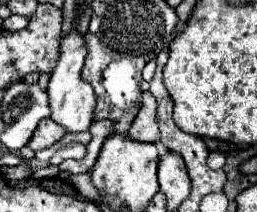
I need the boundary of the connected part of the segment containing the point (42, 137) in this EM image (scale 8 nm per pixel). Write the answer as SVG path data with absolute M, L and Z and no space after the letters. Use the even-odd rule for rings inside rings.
M42 119L42 123L36 127L36 131L34 131L34 135L32 135L32 139L30 139L28 145L34 151L40 151L40 149L46 149L52 143L60 141L64 137L64 133L66 133L66 129L62 125L54 123L52 119Z

